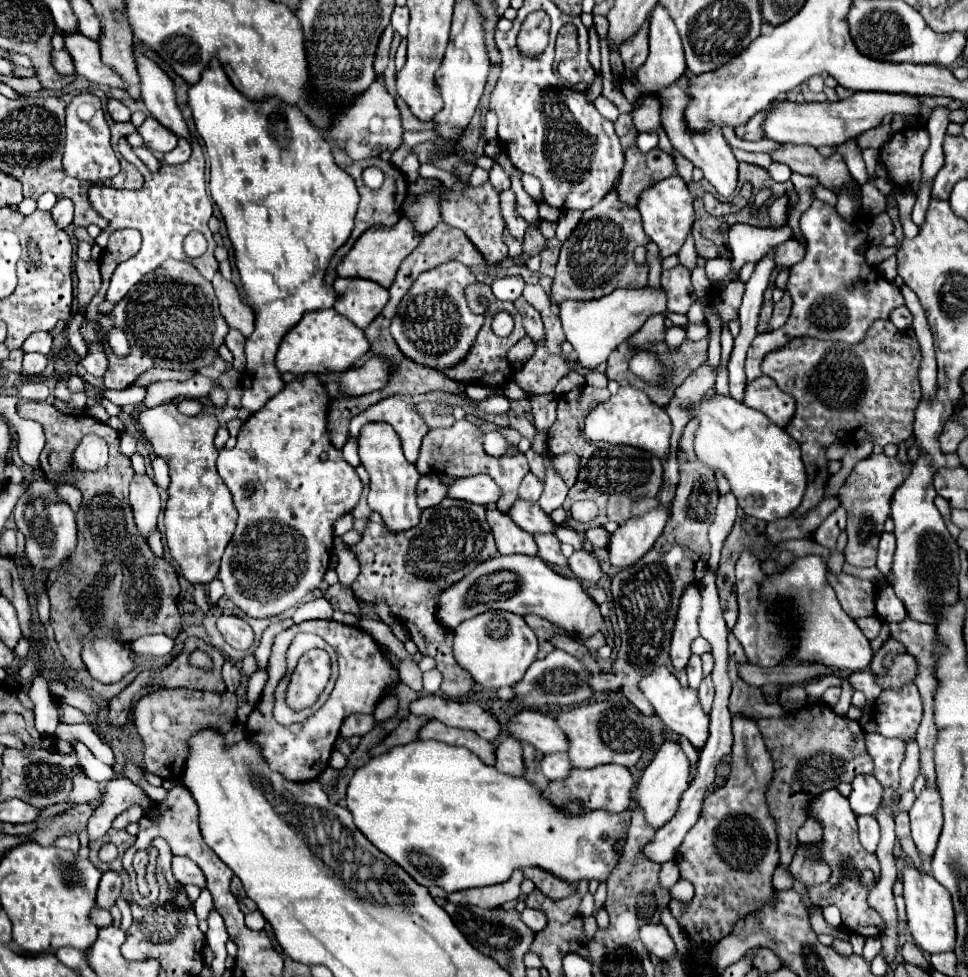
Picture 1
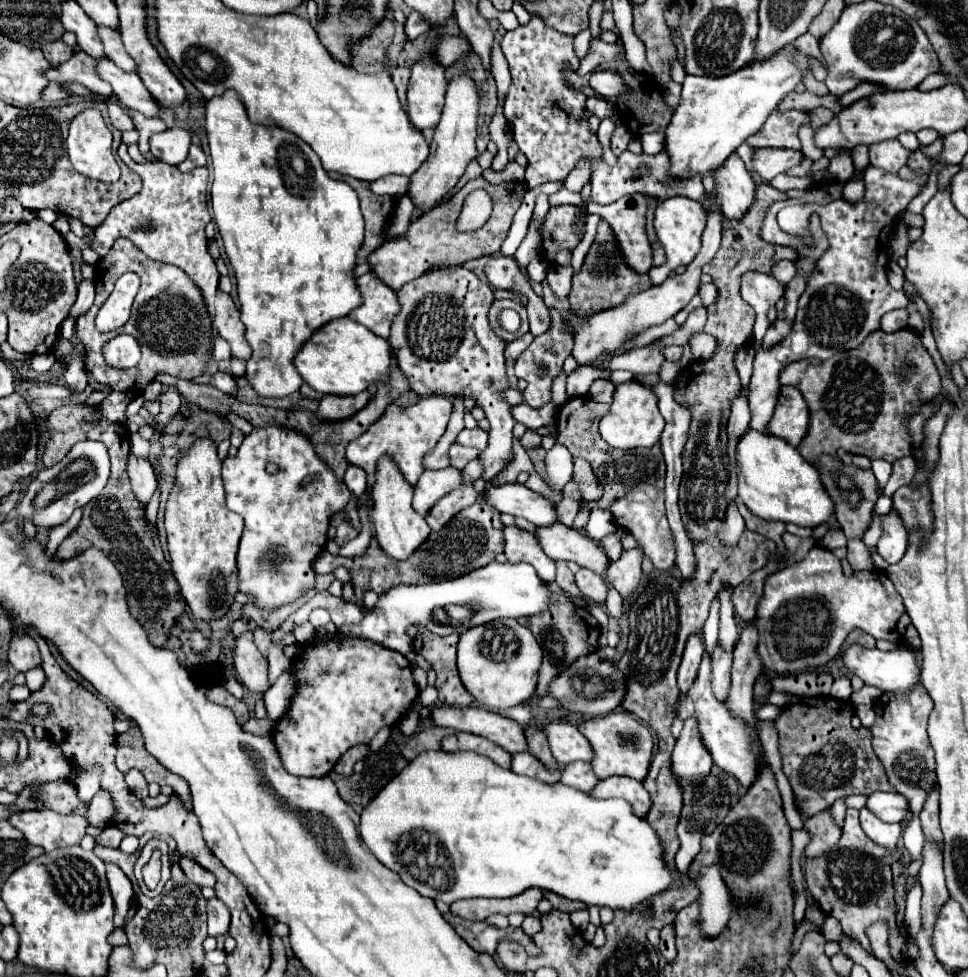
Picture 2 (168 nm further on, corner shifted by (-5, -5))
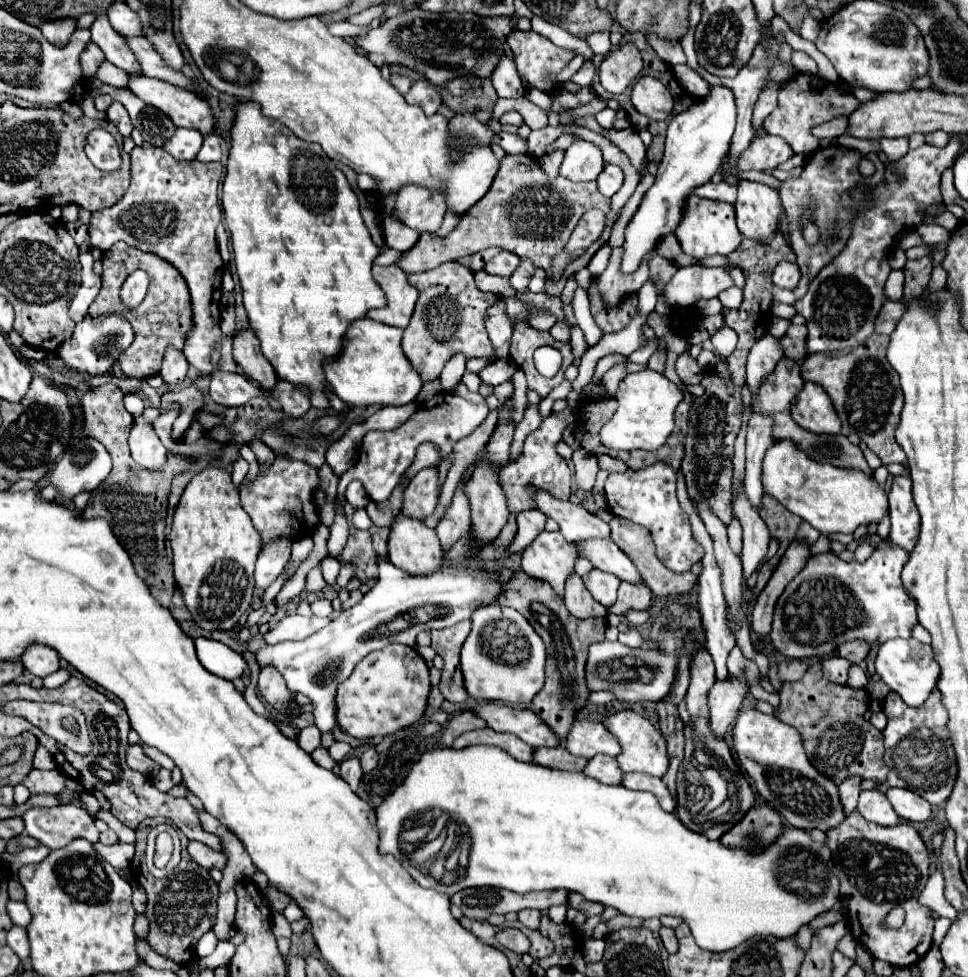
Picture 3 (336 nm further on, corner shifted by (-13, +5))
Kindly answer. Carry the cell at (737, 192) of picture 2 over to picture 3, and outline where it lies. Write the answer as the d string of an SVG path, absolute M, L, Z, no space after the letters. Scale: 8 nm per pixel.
M741 179L737 185L735 215L739 231L753 241L769 241L779 229L781 219L779 191L765 185Z

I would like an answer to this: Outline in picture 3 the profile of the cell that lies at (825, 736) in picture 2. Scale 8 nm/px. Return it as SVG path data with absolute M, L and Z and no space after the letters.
M813 663L799 681L783 683L779 697L777 717L801 733L805 753L817 771L829 775L837 785L851 775L861 775L863 779L875 779L879 783L887 781L889 767L883 761L883 733L863 719L869 707L865 689L831 683L823 679L821 665Z

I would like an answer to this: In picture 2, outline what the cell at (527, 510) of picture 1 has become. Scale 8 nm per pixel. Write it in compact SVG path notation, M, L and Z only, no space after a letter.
M563 523L539 527L537 541L553 561L575 561L579 567L597 575L603 575L609 567L609 557L605 557L605 549L601 549L599 543Z

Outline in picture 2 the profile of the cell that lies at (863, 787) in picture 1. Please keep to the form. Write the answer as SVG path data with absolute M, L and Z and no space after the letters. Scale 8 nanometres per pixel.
M871 793L867 801L867 809L875 813L885 823L903 823L907 815L907 801L897 793Z

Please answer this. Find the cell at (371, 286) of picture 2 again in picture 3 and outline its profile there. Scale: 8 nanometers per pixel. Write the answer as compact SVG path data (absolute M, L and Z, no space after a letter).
M373 265L373 279L383 289L387 305L381 309L371 309L367 317L391 327L405 329L417 301L417 289L407 283L407 275L397 265Z

